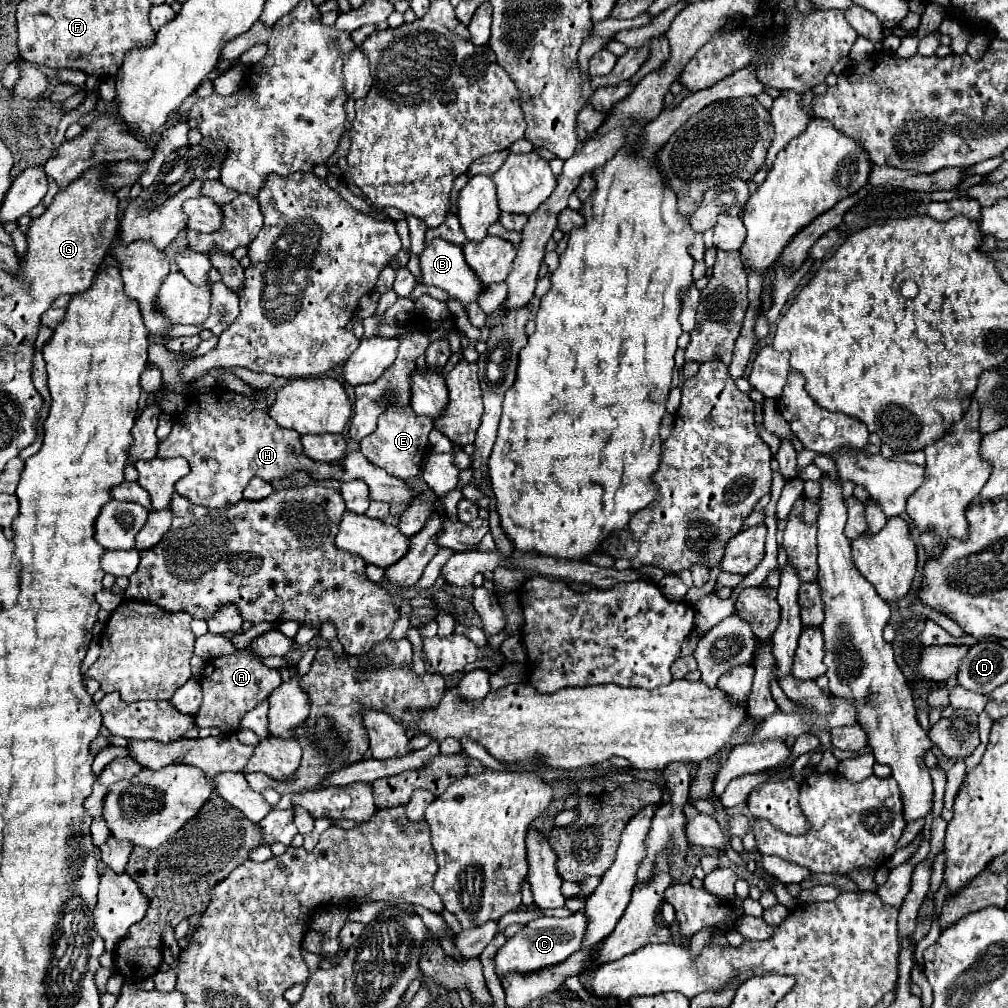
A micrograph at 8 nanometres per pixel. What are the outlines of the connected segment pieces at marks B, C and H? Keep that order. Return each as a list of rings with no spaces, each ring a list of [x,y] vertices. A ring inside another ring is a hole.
[[[431,241],[425,245],[419,261],[423,283],[447,291],[461,305],[475,303],[485,289],[473,269],[469,269],[461,247],[453,243]]]
[[[583,911],[575,913],[573,917],[565,917],[565,919],[539,917],[535,921],[529,921],[517,935],[509,937],[507,943],[497,951],[497,955],[493,957],[495,971],[501,977],[511,971],[533,973],[545,967],[553,967],[565,961],[569,955],[573,955],[579,949],[583,933],[585,933],[585,913]]]
[[[233,391],[201,393],[193,395],[187,411],[179,415],[167,439],[159,441],[157,455],[171,453],[171,457],[185,457],[191,465],[191,473],[177,483],[179,495],[187,497],[195,505],[203,507],[227,507],[235,505],[243,497],[243,489],[253,477],[265,481],[277,481],[293,471],[307,471],[313,479],[363,479],[369,485],[369,497],[385,503],[411,505],[419,493],[415,493],[403,479],[397,479],[385,469],[371,465],[363,453],[349,453],[345,457],[345,469],[341,465],[325,465],[311,461],[303,455],[299,433],[293,429],[279,427],[265,411],[265,395],[257,391],[257,401],[243,397]]]

